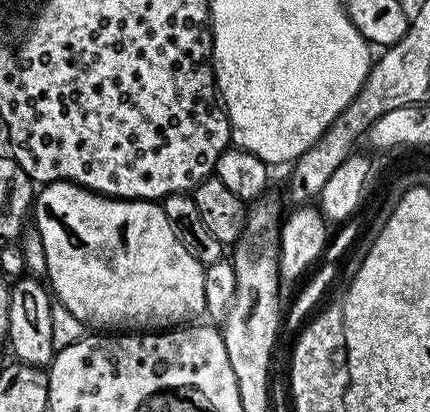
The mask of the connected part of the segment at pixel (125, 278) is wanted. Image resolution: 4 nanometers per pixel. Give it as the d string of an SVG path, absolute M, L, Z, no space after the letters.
M51 181L44 186L45 189L36 194L33 208L31 210L32 220L35 227L39 231L39 235L43 239L43 251L45 252L45 273L48 288L51 290L52 296L63 306L67 307L67 311L71 311L71 315L75 315L75 319L81 321L82 326L91 328L93 331L164 331L174 327L184 327L198 320L197 316L205 313L205 296L203 295L203 279L205 278L205 266L199 264L191 257L187 247L183 247L183 243L179 239L179 235L175 235L175 227L171 223L171 219L167 219L167 215L161 209L160 204L155 201L125 201L121 197L105 197L102 193L94 193L92 189L85 189L81 185L76 185L73 181Z

